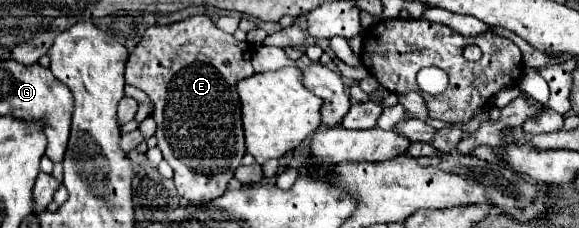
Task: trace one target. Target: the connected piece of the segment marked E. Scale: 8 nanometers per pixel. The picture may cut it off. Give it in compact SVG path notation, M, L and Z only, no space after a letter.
M192 16L170 26L148 28L128 58L126 82L144 90L152 98L152 116L158 122L158 146L164 154L164 160L174 168L174 184L178 194L192 204L204 204L212 198L220 198L220 194L226 192L234 170L242 164L242 156L246 154L236 82L254 74L250 58L250 44L218 30L208 16Z

